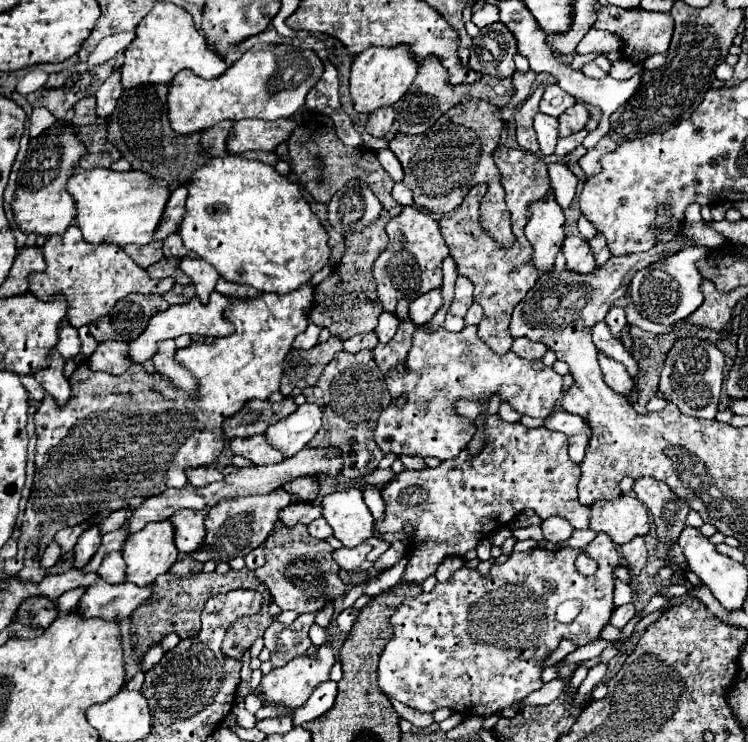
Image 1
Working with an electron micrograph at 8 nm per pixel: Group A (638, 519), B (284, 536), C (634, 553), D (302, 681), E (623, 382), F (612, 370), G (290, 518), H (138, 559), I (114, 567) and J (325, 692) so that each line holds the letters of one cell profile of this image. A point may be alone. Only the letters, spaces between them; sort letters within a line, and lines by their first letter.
A
B
C
D
E F
G
H
I
J

